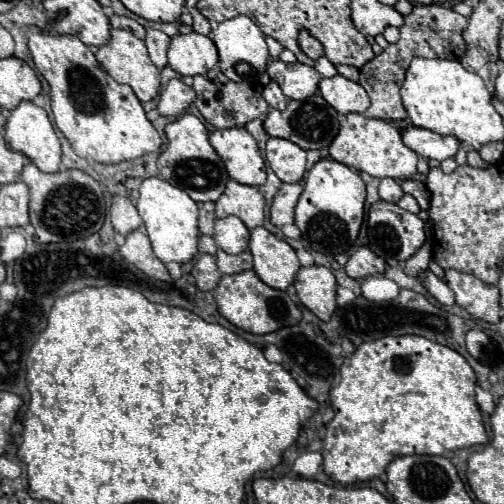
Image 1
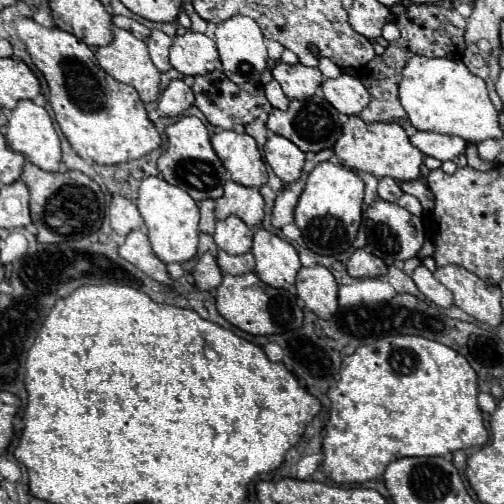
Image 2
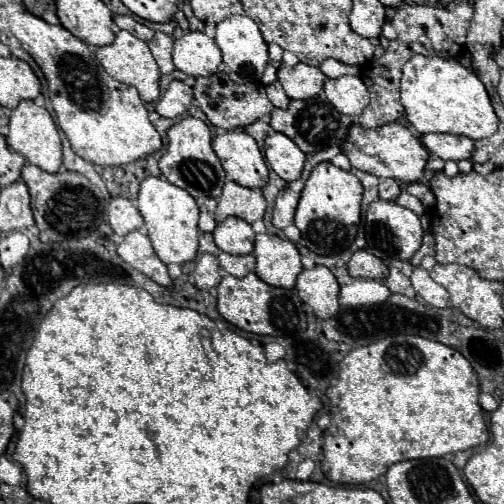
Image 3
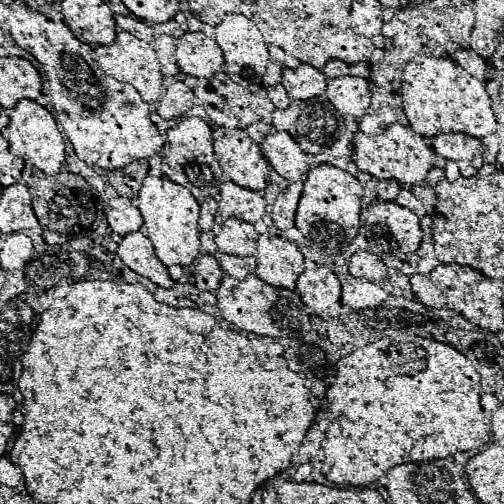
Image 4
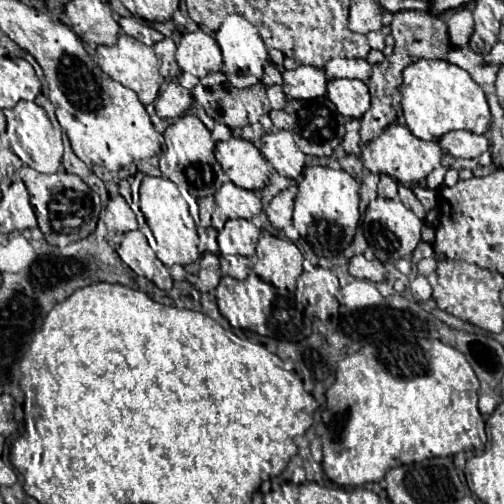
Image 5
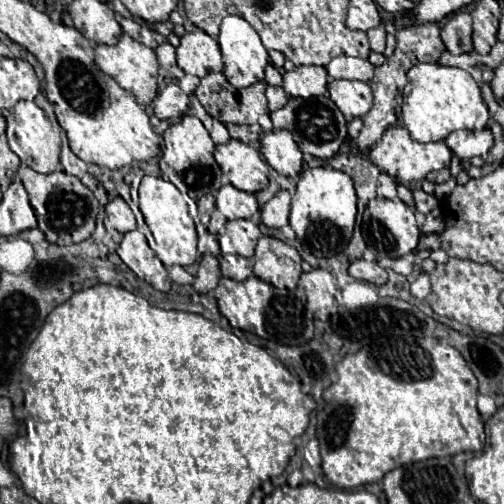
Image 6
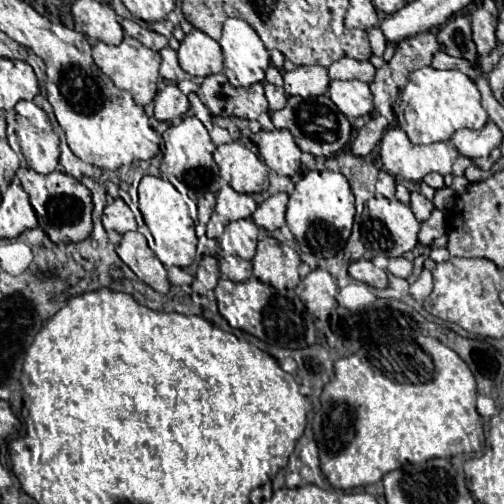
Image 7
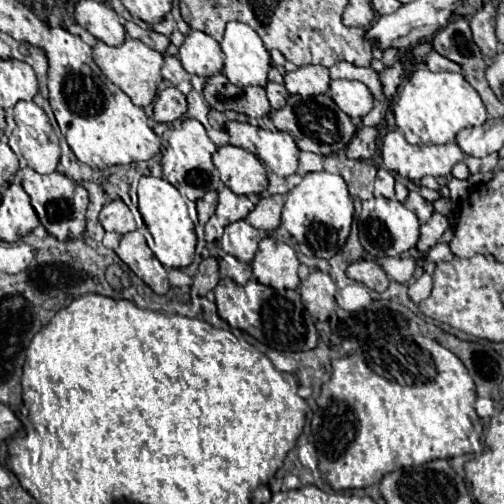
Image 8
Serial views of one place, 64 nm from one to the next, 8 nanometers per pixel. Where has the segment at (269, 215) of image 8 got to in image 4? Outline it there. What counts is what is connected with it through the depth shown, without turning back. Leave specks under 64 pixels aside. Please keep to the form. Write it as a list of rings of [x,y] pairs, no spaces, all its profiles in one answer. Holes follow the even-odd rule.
[[[290,182],[290,186],[276,196],[272,204],[272,222],[276,228],[286,230],[290,224],[294,224],[294,214],[296,214],[300,192],[302,192],[302,184]]]

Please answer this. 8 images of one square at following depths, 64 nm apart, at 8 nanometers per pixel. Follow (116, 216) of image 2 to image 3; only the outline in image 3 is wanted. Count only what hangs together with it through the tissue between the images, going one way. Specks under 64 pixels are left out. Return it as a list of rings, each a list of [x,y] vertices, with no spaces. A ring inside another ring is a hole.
[[[114,196],[108,204],[108,220],[116,234],[126,236],[132,230],[138,230],[142,226],[142,216],[136,210],[136,206],[122,196]]]

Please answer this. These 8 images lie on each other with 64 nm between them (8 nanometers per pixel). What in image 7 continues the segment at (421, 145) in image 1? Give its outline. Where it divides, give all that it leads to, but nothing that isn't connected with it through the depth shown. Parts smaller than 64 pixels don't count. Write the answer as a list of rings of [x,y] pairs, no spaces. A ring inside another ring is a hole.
[[[486,122],[482,130],[470,130],[470,128],[458,130],[452,136],[452,142],[462,156],[480,158],[480,156],[488,156],[494,148],[500,146],[502,132],[500,128],[496,128],[496,124]]]

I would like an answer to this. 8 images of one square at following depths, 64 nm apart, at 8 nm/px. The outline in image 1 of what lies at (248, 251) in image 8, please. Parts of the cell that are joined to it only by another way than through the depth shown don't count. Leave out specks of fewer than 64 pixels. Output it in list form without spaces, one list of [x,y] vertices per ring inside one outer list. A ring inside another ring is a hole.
[[[226,216],[222,220],[216,220],[214,240],[226,254],[240,254],[248,248],[250,232],[240,218]]]

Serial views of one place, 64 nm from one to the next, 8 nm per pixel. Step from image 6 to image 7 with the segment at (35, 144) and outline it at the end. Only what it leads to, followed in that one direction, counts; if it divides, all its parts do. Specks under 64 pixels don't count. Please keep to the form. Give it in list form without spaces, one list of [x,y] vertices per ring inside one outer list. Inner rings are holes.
[[[20,100],[8,114],[8,142],[10,142],[10,148],[26,162],[26,166],[36,170],[38,174],[50,174],[58,168],[60,138],[54,132],[46,112],[38,108],[34,102]]]

